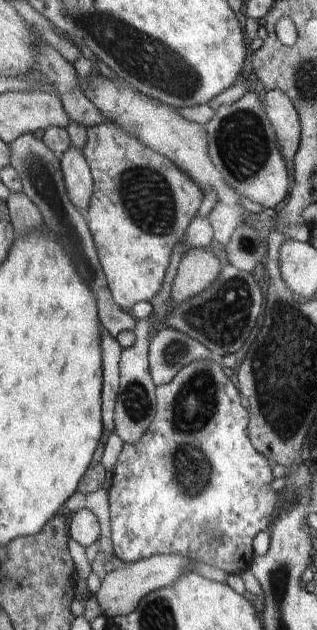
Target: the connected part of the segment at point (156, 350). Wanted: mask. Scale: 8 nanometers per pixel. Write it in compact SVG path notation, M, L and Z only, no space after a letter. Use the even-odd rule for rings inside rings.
M163 326L149 339L148 373L155 387L167 384L182 366L212 359L209 349L189 335L168 326Z

